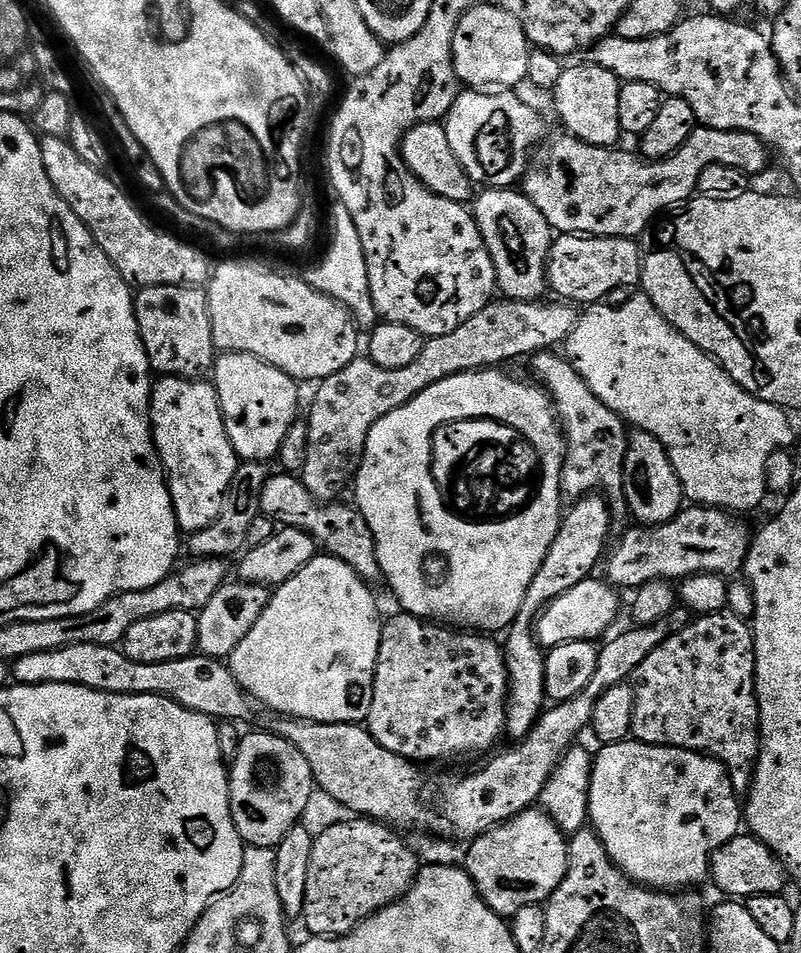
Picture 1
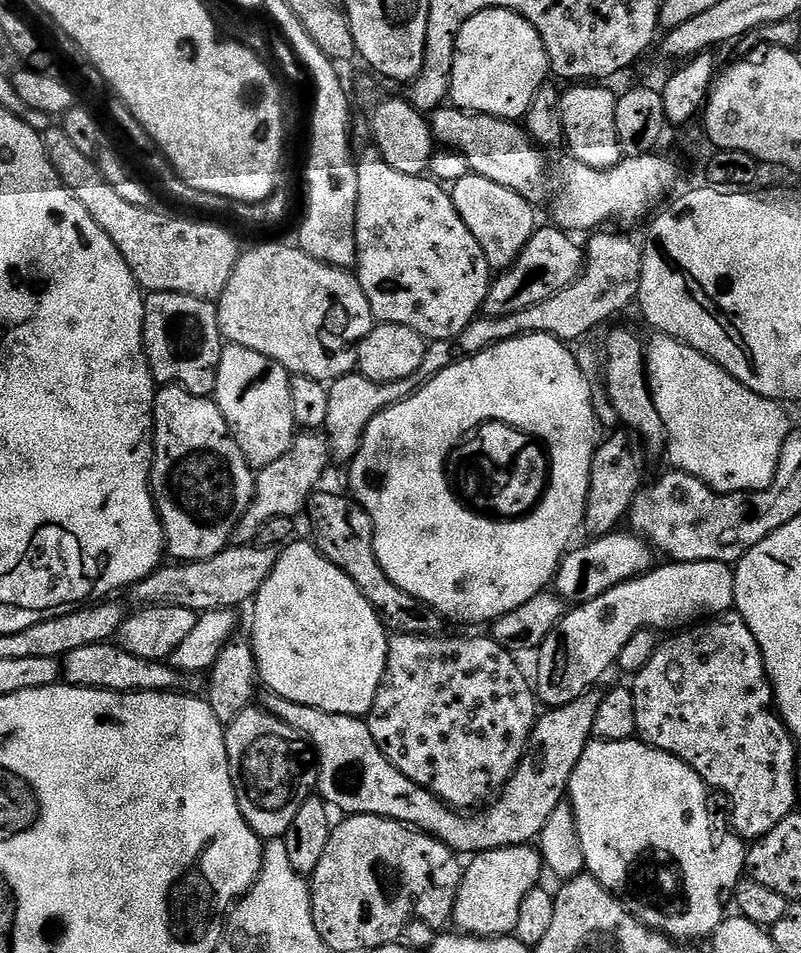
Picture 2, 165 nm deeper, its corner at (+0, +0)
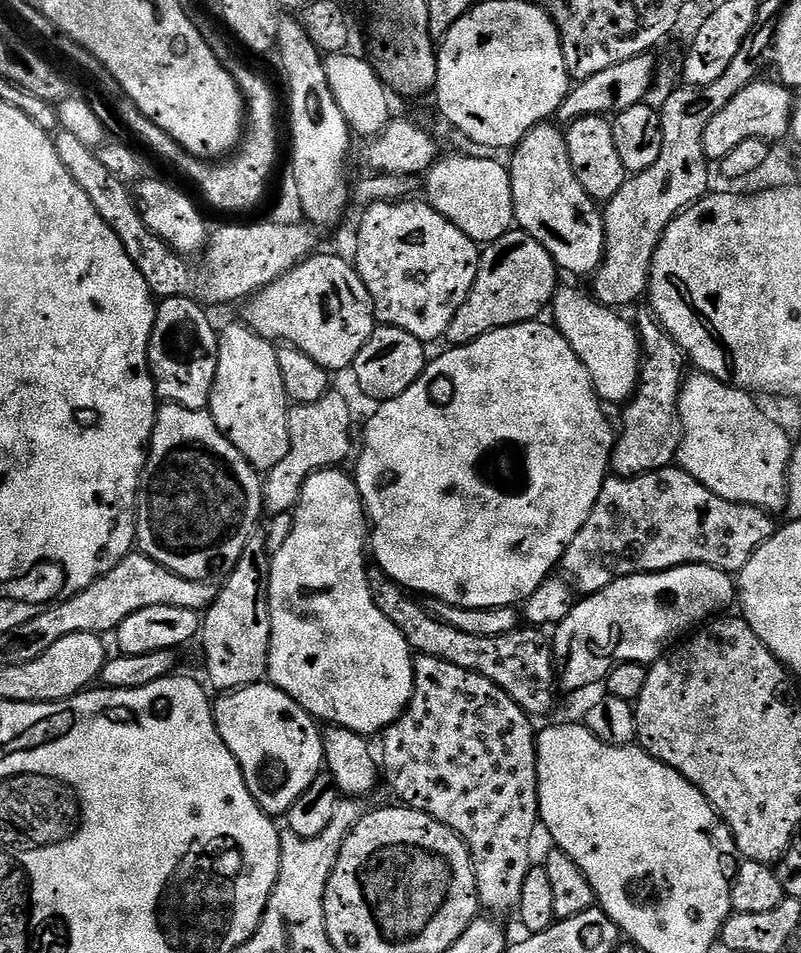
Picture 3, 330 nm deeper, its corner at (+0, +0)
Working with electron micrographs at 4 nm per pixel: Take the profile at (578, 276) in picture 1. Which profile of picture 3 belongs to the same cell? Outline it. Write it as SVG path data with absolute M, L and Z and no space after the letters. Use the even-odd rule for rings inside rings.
M519 230L498 238L481 251L474 286L470 286L466 302L458 306L458 314L454 314L454 322L450 322L447 343L452 346L469 344L499 328L535 321L539 317L536 315L551 305L558 287L556 275L554 258L538 238Z

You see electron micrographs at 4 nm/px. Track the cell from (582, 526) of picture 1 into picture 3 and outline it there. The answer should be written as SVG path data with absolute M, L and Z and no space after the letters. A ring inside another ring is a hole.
M647 315L638 320L642 345L640 384L636 387L635 396L623 405L624 429L619 429L616 444L612 448L611 471L625 478L669 467L679 457L680 443L684 437L680 389L686 379L686 357L678 342L674 342L655 315Z

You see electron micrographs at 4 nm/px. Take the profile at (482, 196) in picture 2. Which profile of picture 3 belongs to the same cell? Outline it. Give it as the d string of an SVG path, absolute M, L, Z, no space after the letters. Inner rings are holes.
M444 156L428 169L422 184L427 203L438 210L458 230L481 246L493 244L514 228L514 206L510 174L505 165L484 156Z

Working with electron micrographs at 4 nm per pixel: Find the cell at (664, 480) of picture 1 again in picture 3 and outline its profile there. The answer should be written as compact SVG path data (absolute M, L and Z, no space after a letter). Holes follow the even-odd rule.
M557 287L550 305L551 323L570 342L574 354L586 366L601 401L623 406L636 394L640 384L642 345L637 325L623 320L615 308L607 308L580 288Z

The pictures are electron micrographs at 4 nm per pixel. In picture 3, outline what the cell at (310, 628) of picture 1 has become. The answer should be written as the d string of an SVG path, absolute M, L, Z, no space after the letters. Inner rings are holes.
M325 468L302 486L290 538L271 557L268 594L272 637L267 679L290 694L317 721L372 738L375 732L377 735L389 728L408 708L414 690L414 653L402 630L374 602L368 585L370 564L364 561L370 524L355 479L340 471L344 470Z

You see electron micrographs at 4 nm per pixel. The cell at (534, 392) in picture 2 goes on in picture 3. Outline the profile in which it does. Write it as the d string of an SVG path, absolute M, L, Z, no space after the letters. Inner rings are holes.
M529 322L499 328L490 334L482 334L482 338L469 344L449 347L449 352L425 363L424 373L417 378L414 386L398 394L398 398L383 401L364 428L364 449L360 452L354 479L370 521L370 552L376 555L375 563L384 571L384 575L409 593L441 600L455 608L510 608L523 605L530 594L534 594L534 590L538 590L538 586L542 586L542 582L557 571L563 561L564 551L570 542L574 542L574 534L586 526L586 518L590 518L590 510L594 510L594 502L598 502L598 494L602 494L604 481L610 475L612 448L616 444L617 433L614 428L612 432L612 424L604 413L605 405L597 396L590 374L578 354L574 354L570 342L566 342L564 335L551 323L540 323ZM496 440L516 440L516 444L528 447L532 485L528 492L524 492L524 496L500 496L500 492L492 492L492 488L484 488L484 484L476 480L476 460L480 460L480 452L496 444Z

